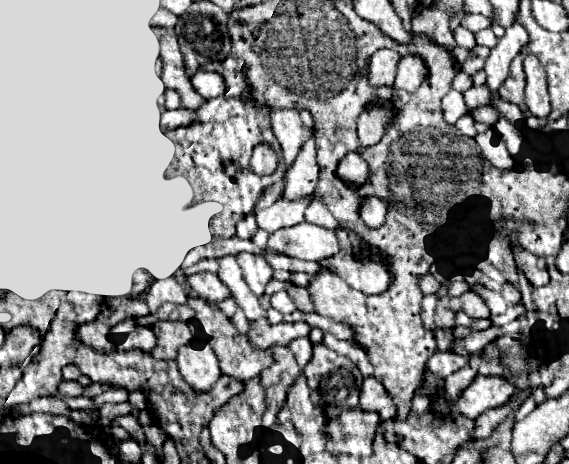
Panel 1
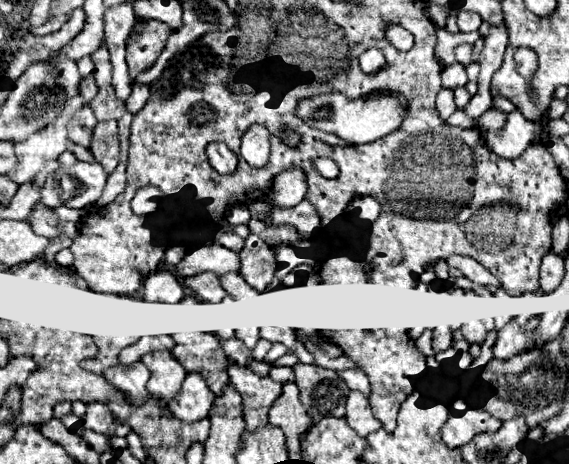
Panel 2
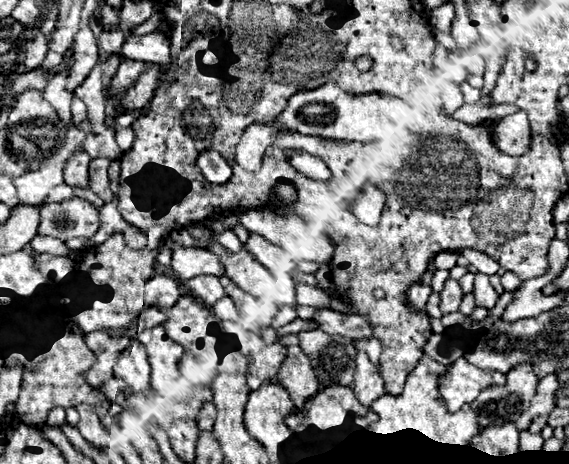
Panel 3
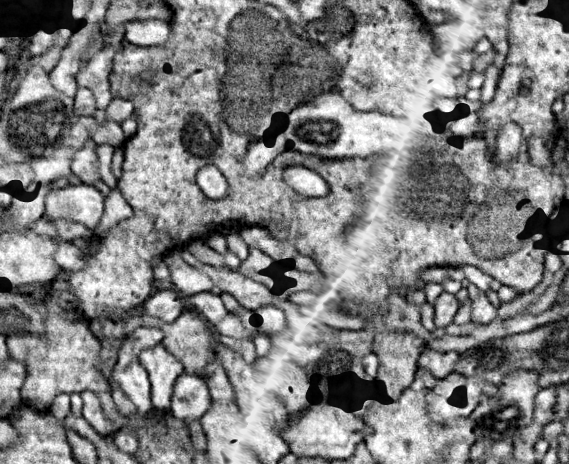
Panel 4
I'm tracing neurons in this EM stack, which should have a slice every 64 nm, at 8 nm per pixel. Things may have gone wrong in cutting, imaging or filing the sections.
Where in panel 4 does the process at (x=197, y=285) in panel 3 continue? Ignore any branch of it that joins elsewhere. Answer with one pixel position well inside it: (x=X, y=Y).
(x=211, y=306)

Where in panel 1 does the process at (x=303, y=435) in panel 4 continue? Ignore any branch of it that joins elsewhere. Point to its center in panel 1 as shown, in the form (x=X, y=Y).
(x=354, y=434)

